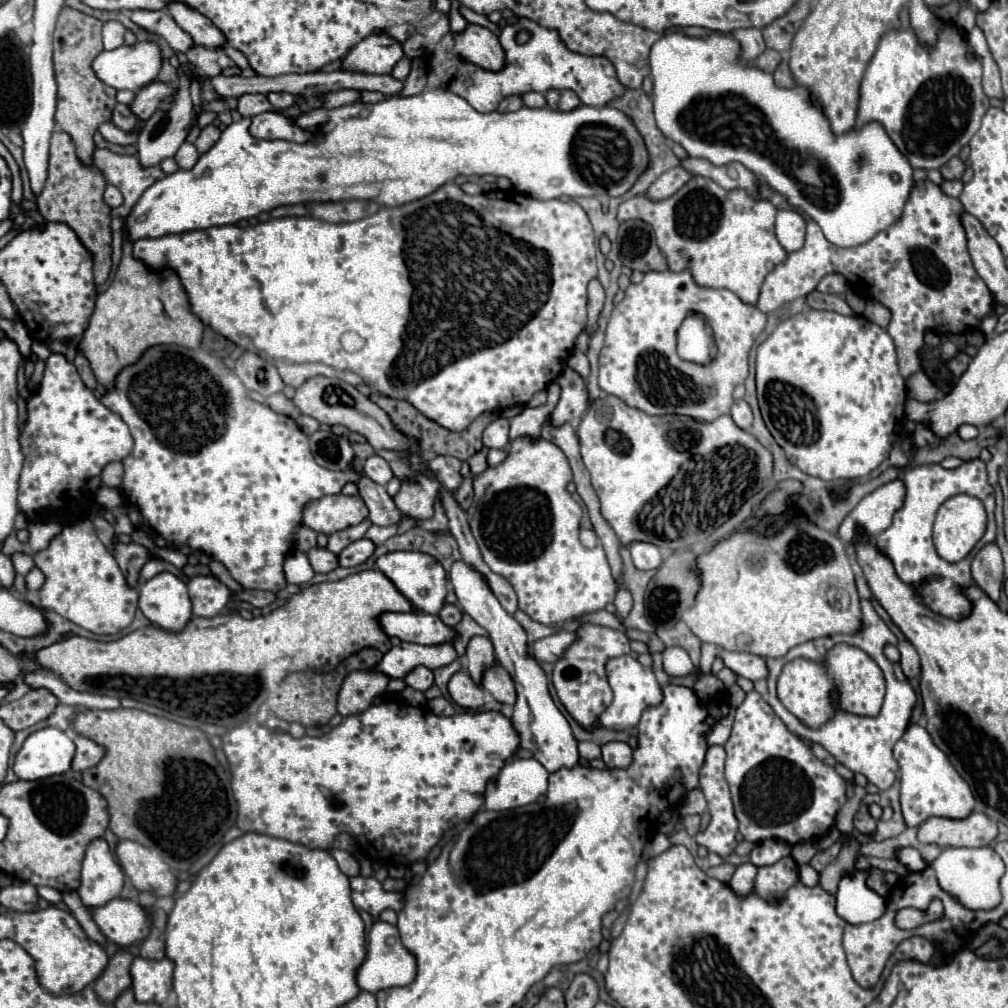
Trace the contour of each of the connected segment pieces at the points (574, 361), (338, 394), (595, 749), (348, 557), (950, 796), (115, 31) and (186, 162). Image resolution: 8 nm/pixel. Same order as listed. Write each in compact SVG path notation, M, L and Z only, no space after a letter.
M574 351L570 357L568 357L567 366L574 369L582 378L587 378L590 373L590 364L588 357L582 353L582 351Z
M322 375L310 377L304 385L300 385L296 389L296 395L292 401L304 415L310 415L310 417L318 419L320 423L344 425L350 431L362 433L374 449L406 451L410 447L410 439L406 439L406 435L402 435L400 431L394 431L394 427L390 427L390 419L386 419L386 413L380 407L374 407L374 403L370 403L370 399L366 395L362 395L356 387L352 387L350 383L344 383L342 379L330 379L330 377L322 377Z
M584 741L584 743L580 743L580 757L582 759L586 759L586 761L592 761L592 759L598 759L600 755L602 755L602 751L600 751L600 747L596 745L596 743L592 743L592 741Z
M358 539L338 553L340 567L356 567L364 563L374 553L374 543L370 539Z
M910 725L894 745L894 759L900 765L900 805L908 827L918 827L930 817L964 819L974 811L970 785L958 775L948 755L934 745L926 727Z
M106 21L104 23L104 29L102 29L104 47L106 49L120 47L124 43L124 33L126 33L126 27L120 21Z
M182 143L182 147L174 155L174 159L182 169L190 169L198 161L198 151L196 151L196 147L192 143Z

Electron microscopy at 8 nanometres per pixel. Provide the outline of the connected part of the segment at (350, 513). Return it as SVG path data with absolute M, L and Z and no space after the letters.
M326 495L304 505L302 523L316 533L332 535L368 517L368 507L360 495Z

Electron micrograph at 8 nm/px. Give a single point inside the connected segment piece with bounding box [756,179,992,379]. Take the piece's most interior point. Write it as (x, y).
(919, 267)

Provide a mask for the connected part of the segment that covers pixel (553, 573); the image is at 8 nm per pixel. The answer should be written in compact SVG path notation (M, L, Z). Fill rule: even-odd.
M528 437L514 439L508 447L508 459L502 465L488 467L480 475L472 477L474 503L468 511L468 523L488 567L514 587L518 595L518 607L538 623L554 629L576 631L578 623L574 623L574 619L578 619L578 615L604 609L608 603L612 603L618 591L618 583L610 573L610 565L602 547L586 549L578 539L582 507L566 491L566 485L570 481L572 469L568 465L568 459L562 455L562 451L558 451L554 443L544 439L532 443Z

